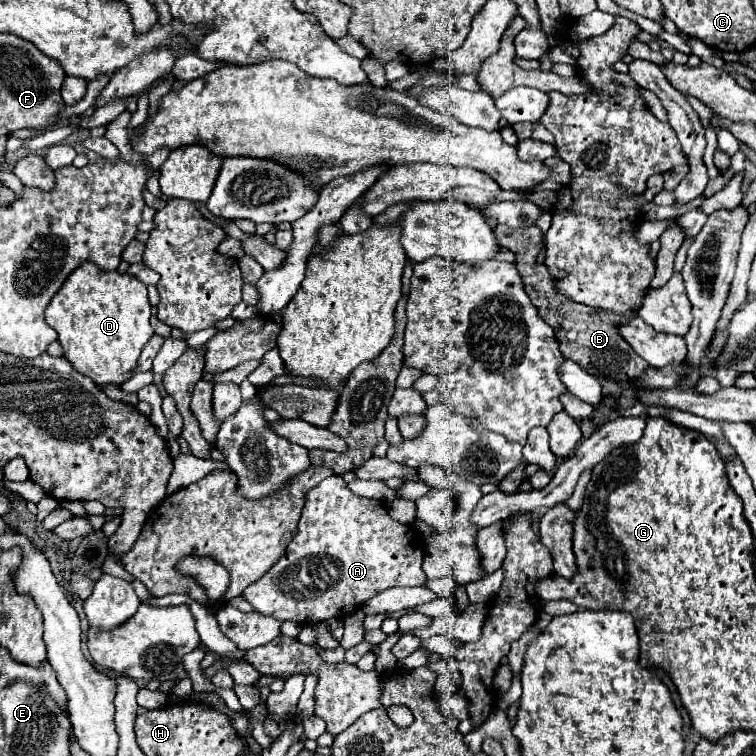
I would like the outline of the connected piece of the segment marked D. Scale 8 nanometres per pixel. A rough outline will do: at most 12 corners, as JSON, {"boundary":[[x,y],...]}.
{"boundary":[[76,268],[46,308],[66,360],[120,386],[152,338],[146,286]]}

